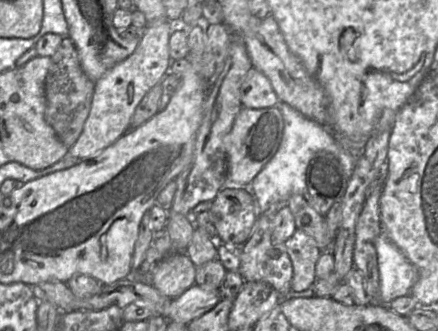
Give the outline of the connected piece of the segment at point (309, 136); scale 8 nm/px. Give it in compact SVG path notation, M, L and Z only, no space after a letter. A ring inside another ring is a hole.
M279 101L277 107L284 121L281 143L275 155L250 184L251 192L260 213L285 204L293 194L308 193L306 170L309 162L317 152L326 151L338 158L339 153L345 153L346 151L337 141L331 129L305 117L287 103Z

